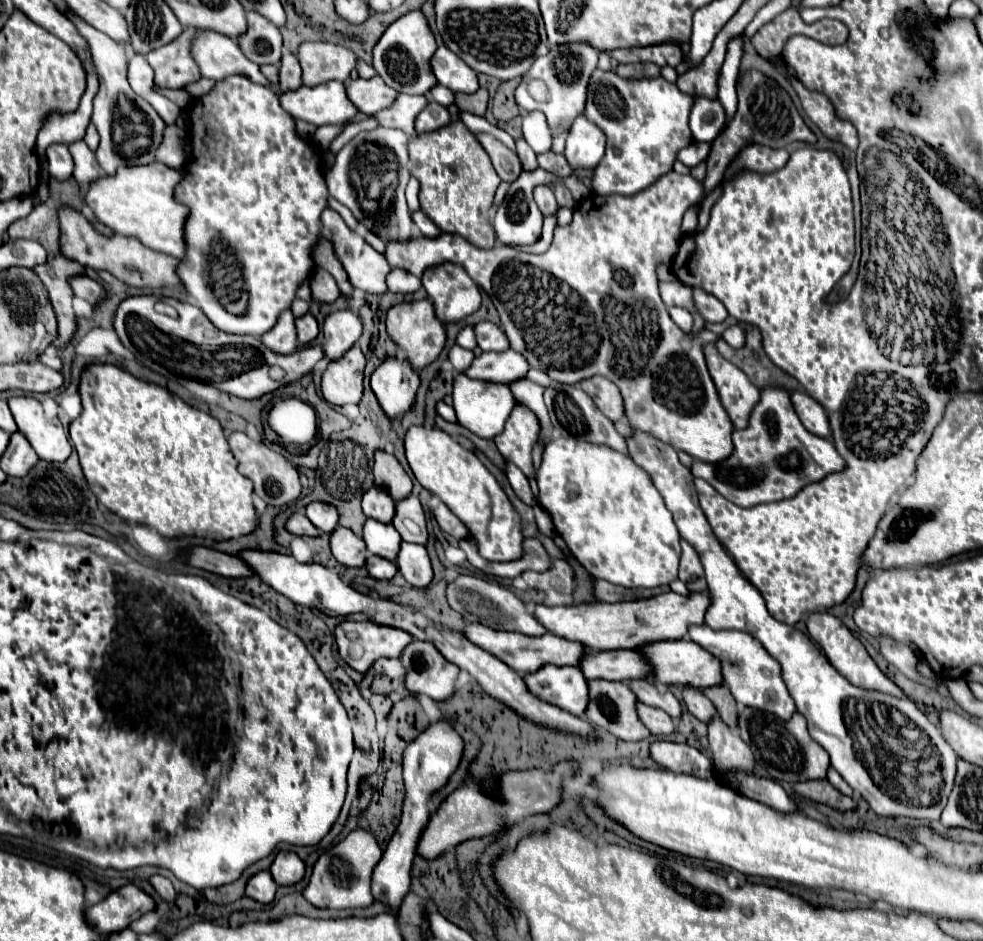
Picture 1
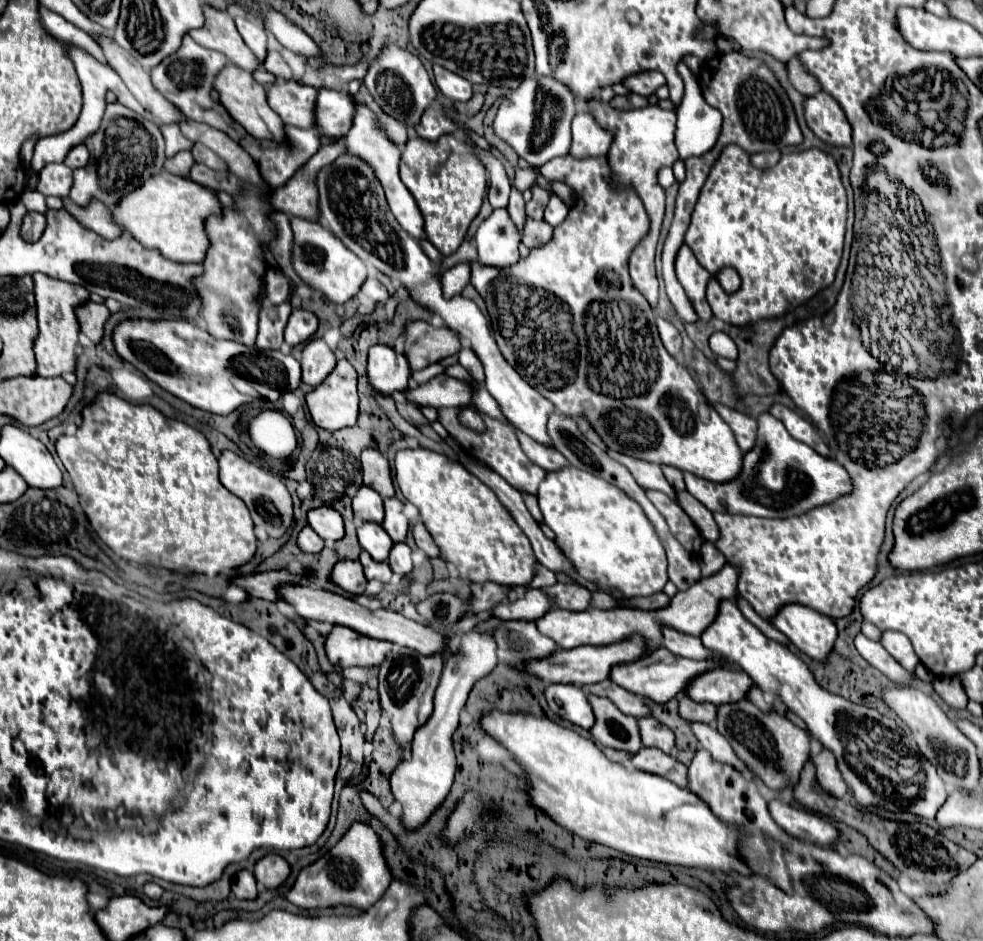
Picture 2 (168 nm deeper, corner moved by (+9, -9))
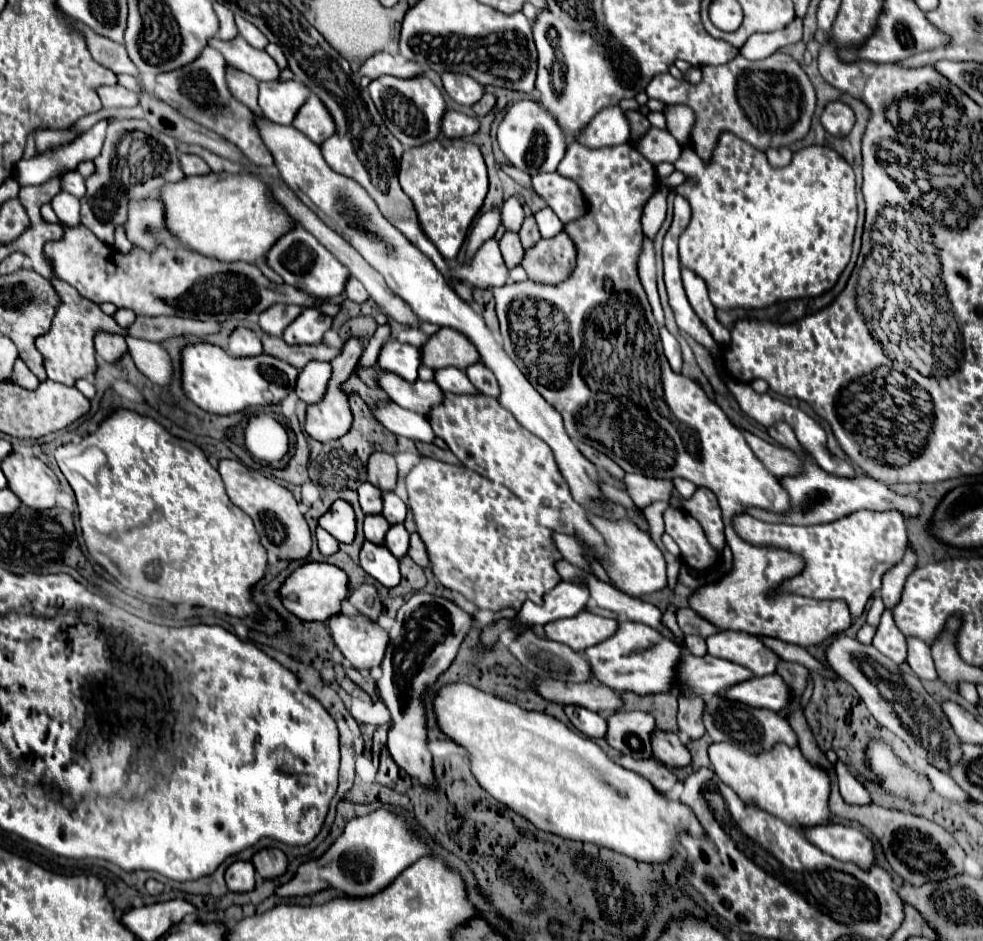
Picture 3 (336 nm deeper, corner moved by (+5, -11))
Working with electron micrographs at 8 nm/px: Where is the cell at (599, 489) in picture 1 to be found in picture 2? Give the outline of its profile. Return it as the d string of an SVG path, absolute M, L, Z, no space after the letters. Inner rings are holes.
M573 466L563 468L559 472L547 472L545 480L539 486L539 508L543 512L545 524L555 532L555 542L563 550L563 554L573 562L575 570L603 588L617 588L625 598L635 596L651 596L663 590L667 582L667 556L665 550L643 514L643 510L631 500L623 490L605 482L603 478L591 476Z

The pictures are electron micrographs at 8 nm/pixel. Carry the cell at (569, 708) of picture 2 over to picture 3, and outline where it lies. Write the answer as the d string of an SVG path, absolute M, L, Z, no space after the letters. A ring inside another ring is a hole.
M569 704L569 706L565 706L565 714L571 720L571 724L579 732L583 732L585 736L589 736L589 738L603 738L605 732L607 732L605 718L599 716L599 714L595 714L595 712L591 712L591 710L587 710L587 708L583 708L583 706L575 708L575 706Z

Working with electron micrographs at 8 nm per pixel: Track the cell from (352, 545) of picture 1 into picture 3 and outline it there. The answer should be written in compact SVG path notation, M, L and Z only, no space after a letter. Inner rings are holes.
M361 584L357 590L353 590L349 594L349 602L365 616L369 616L371 620L377 620L379 612L381 612L381 598L375 590L373 584Z

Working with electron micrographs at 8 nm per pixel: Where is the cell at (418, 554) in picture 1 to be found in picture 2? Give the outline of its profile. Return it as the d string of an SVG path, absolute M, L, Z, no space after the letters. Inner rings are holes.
M395 542L395 544L393 544L387 562L389 562L391 570L393 570L395 574L401 574L401 576L405 576L407 572L413 570L411 550L409 550L409 546L407 546L405 542Z

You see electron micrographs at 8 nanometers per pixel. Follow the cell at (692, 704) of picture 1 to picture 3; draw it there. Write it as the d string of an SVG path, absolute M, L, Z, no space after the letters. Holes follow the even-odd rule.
M719 742L709 746L709 758L715 774L731 786L739 798L745 802L753 802L757 808L763 808L771 812L773 816L779 816L787 824L795 828L815 826L829 822L829 778L823 770L811 766L799 748L789 748L785 744L777 744L771 752L763 752L763 756L755 756L749 752L743 752L741 748Z

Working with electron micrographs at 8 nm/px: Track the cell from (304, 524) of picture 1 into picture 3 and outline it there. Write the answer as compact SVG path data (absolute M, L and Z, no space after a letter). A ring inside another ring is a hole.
M317 528L317 544L319 544L319 552L323 554L323 556L329 556L329 554L335 554L337 550L339 550L339 542L331 536L331 534L327 534L323 528Z

